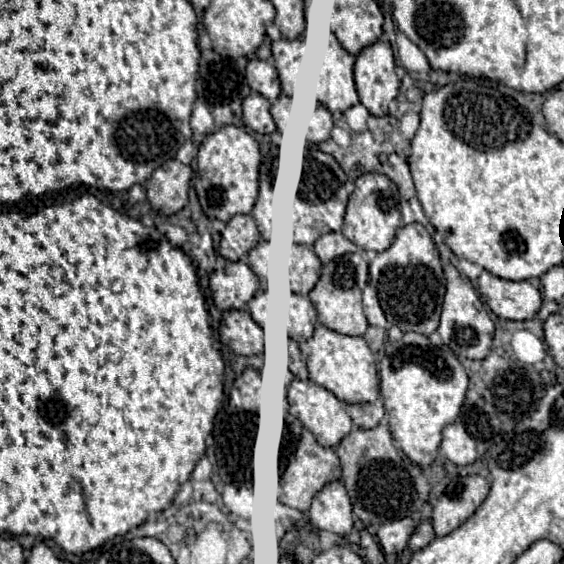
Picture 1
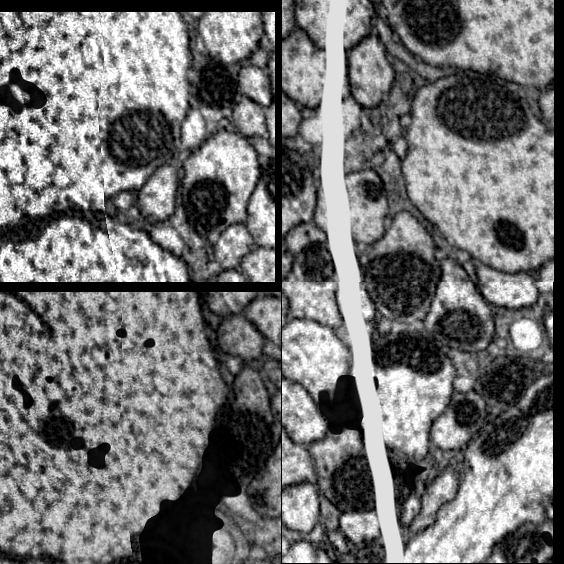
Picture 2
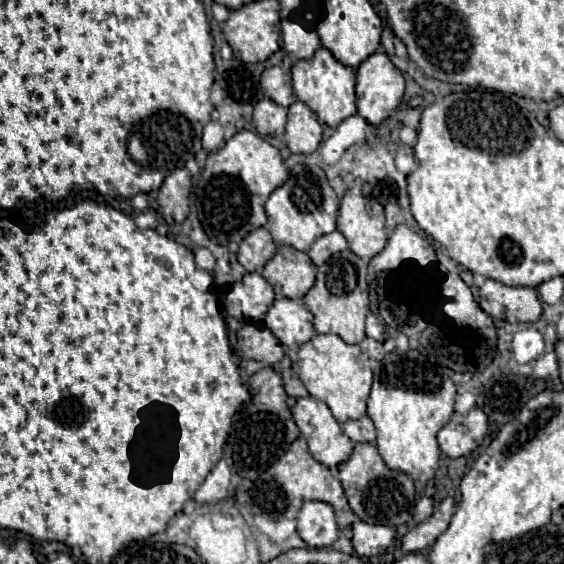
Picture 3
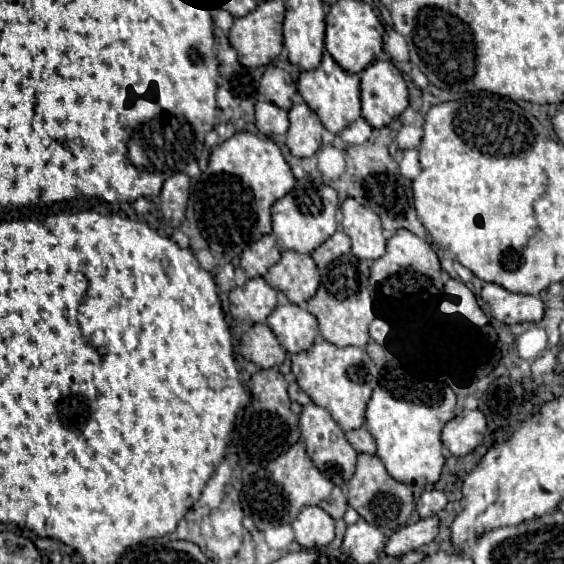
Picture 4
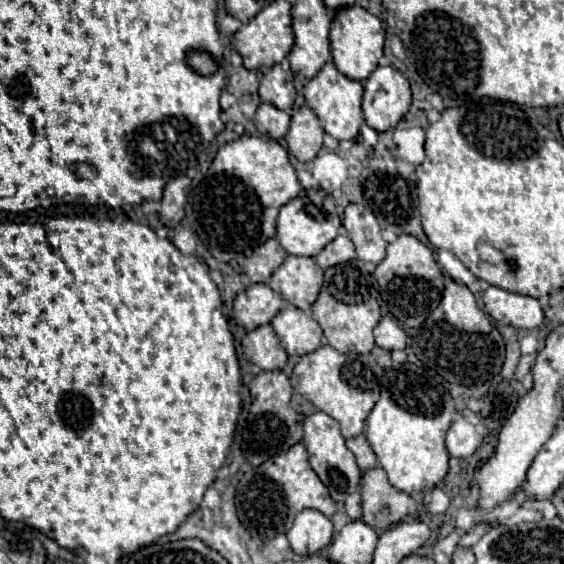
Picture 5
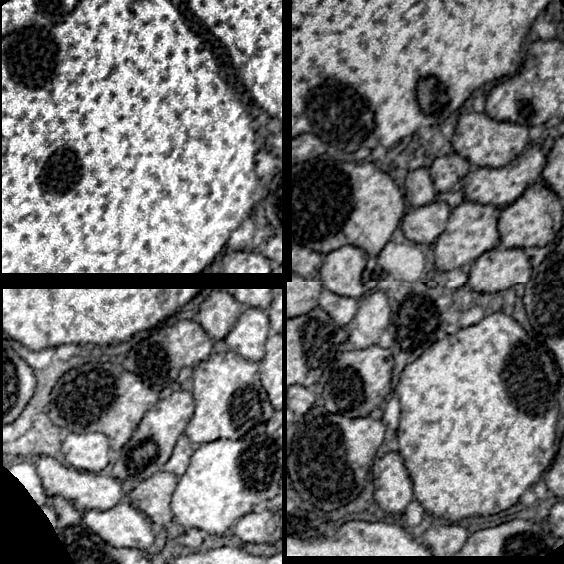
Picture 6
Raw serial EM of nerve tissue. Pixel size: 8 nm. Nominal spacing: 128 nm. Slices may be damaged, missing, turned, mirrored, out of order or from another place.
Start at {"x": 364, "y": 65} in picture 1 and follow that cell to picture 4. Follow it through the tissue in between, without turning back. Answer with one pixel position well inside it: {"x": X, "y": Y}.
{"x": 384, "y": 95}

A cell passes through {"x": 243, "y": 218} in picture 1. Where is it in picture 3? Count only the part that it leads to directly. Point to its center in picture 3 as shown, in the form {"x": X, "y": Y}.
{"x": 258, "y": 248}

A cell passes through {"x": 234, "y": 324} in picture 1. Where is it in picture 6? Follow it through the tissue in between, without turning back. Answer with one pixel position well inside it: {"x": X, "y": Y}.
{"x": 218, "y": 311}

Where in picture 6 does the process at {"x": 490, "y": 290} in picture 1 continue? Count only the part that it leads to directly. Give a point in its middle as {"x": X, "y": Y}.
{"x": 392, "y": 490}

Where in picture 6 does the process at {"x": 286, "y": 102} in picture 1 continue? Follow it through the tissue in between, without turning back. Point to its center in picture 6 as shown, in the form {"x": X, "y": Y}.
{"x": 424, "y": 224}

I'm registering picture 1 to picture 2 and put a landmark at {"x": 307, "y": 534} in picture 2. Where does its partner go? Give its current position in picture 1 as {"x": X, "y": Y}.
{"x": 338, "y": 546}

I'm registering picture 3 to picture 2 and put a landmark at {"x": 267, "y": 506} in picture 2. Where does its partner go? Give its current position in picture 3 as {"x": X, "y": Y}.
{"x": 278, "y": 506}

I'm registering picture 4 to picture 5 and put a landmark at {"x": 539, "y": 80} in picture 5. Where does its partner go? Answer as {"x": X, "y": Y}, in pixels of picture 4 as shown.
{"x": 539, "y": 80}

